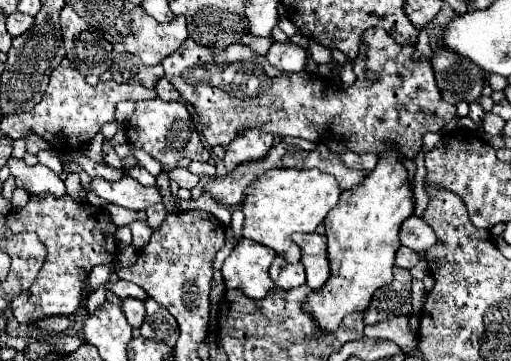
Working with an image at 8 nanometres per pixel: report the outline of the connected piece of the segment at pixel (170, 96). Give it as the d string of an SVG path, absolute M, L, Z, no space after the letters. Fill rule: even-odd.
M162 77L162 79L156 83L156 91L158 91L158 97L164 99L164 101L180 101L178 91L172 87L172 83L170 83L166 77Z

